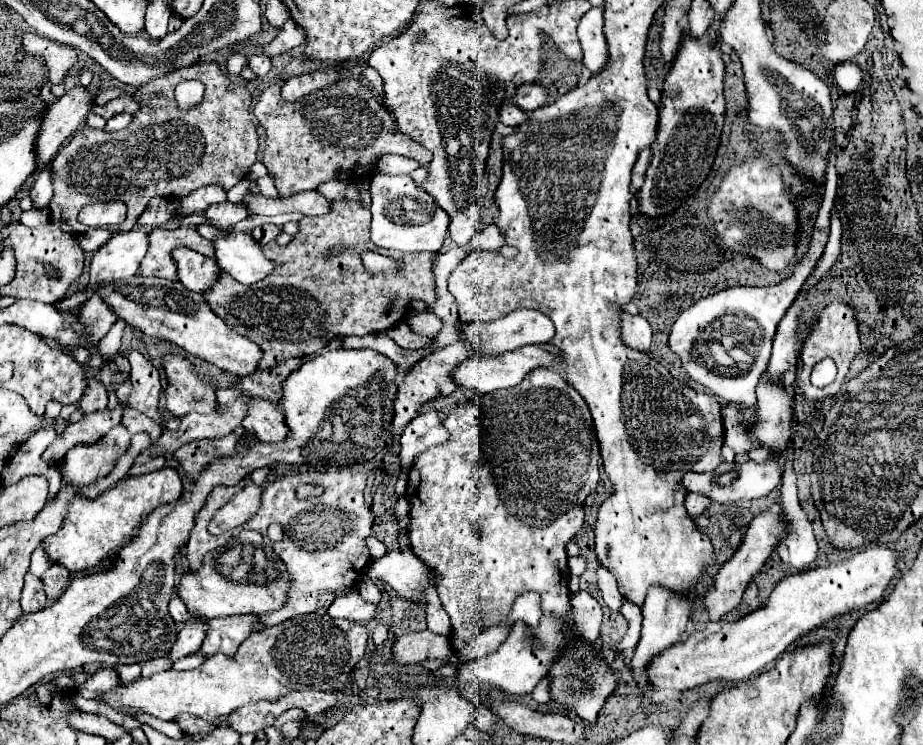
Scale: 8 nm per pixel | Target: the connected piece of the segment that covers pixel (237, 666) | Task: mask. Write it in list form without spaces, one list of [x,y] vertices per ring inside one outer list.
[[[316,611],[254,633],[254,637],[248,637],[232,657],[216,653],[206,657],[204,663],[192,671],[172,669],[154,673],[152,677],[138,677],[132,683],[120,683],[120,689],[96,699],[118,713],[148,713],[162,721],[174,721],[180,713],[190,713],[214,723],[250,701],[276,701],[286,693],[302,689],[342,689],[352,667],[364,657],[366,643],[368,629],[364,625],[332,619],[324,611]]]

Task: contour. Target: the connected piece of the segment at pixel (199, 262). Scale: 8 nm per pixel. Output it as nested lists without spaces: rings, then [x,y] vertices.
[[[186,247],[174,249],[172,259],[176,261],[180,283],[196,293],[204,293],[206,289],[210,289],[220,273],[220,267],[216,265],[214,259],[204,257]]]

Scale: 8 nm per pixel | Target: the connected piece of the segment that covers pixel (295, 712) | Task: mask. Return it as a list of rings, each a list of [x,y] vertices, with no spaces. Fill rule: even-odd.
[[[288,709],[288,711],[284,711],[284,713],[274,721],[274,727],[280,729],[286,721],[298,721],[298,723],[300,723],[300,721],[304,719],[304,715],[306,715],[306,713],[304,713],[302,709]]]

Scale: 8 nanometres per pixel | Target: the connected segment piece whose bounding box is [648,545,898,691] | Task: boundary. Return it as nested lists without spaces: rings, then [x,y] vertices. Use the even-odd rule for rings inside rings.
[[[872,545],[858,551],[854,557],[834,563],[830,567],[818,567],[804,573],[784,577],[768,601],[738,621],[706,623],[702,629],[690,633],[690,637],[672,649],[664,649],[648,665],[648,685],[654,689],[686,691],[708,681],[746,681],[754,673],[772,665],[786,649],[810,629],[830,621],[832,617],[866,607],[872,601],[884,597],[890,579],[898,573],[898,553],[894,549]]]

